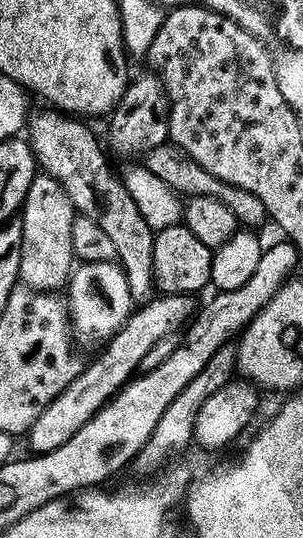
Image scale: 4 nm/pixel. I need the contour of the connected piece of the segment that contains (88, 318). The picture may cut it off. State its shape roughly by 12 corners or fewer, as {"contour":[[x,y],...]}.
{"contour":[[85,262],[67,283],[76,343],[100,345],[133,311],[126,272]]}

